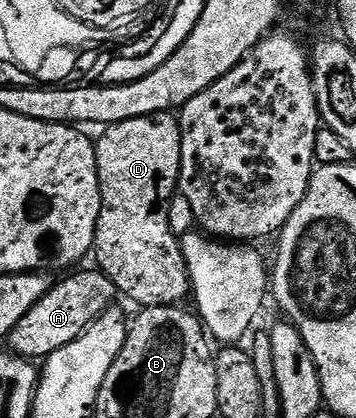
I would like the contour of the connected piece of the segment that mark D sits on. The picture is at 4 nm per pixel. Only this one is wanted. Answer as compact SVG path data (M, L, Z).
M149 115L110 123L96 145L98 162L105 166L98 172L102 182L104 218L96 222L99 246L104 255L96 263L98 269L112 280L114 289L131 296L139 306L178 305L191 292L188 266L182 254L180 239L171 228L170 200L176 197L178 189L181 140L173 122L165 122L162 126L157 126L157 122L156 115Z

